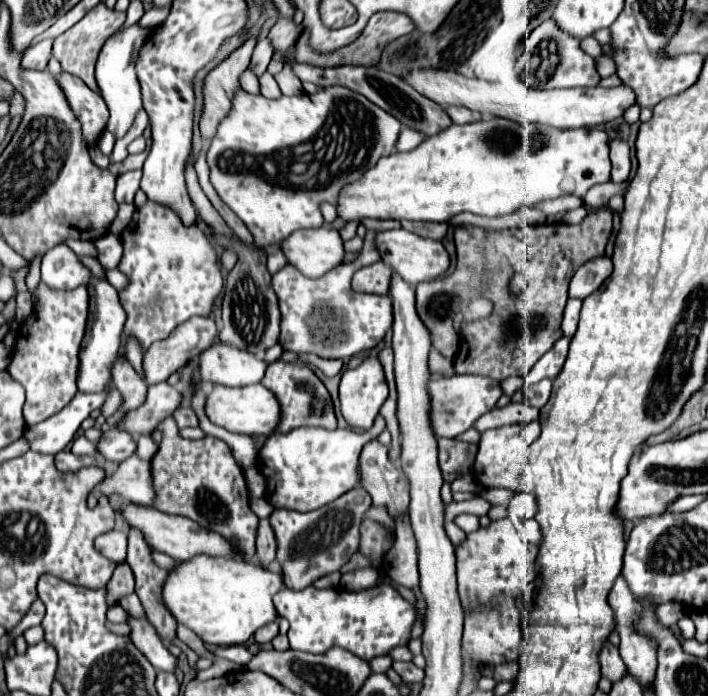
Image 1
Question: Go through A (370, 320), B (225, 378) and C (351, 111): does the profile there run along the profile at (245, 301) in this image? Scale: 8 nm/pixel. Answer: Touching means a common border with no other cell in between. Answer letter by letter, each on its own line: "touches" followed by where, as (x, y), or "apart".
A: touches (278, 308)
B: touches (240, 349)
C: touches (226, 203)

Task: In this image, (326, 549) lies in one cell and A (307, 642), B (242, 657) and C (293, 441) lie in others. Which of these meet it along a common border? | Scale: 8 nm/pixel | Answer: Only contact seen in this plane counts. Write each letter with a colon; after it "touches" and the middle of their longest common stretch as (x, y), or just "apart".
A: touches (297, 589)
B: apart
C: touches (318, 507)

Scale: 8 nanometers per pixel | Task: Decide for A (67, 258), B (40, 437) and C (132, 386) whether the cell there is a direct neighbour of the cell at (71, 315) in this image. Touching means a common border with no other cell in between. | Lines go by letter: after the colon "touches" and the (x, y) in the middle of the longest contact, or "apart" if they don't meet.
A: touches (61, 290)
B: touches (54, 413)
C: apart

